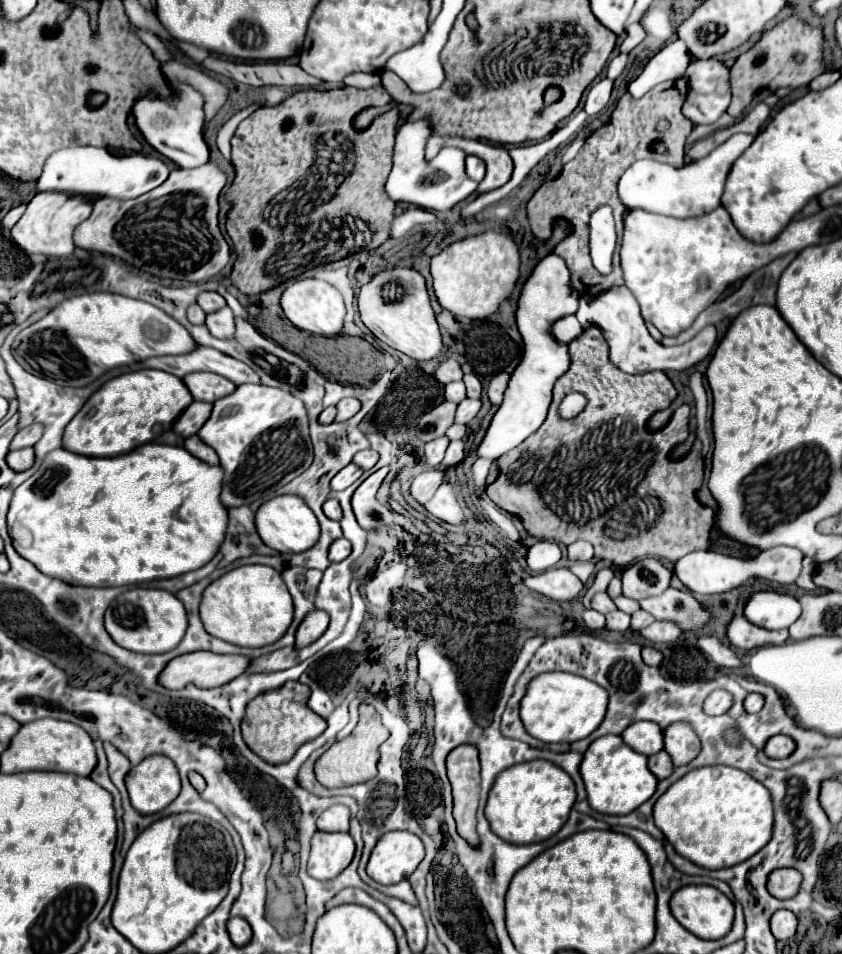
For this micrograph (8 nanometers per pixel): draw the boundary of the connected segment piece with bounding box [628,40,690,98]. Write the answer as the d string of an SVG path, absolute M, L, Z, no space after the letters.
M674 40L646 64L642 74L634 82L628 84L628 92L634 98L642 98L656 84L666 82L670 78L680 78L688 68L688 64L690 54L686 50L686 44L682 40Z

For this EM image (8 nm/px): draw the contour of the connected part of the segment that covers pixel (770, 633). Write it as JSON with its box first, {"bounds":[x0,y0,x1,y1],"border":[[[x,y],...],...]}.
{"bounds":[726,616,788,650],"border":[[[734,616],[726,626],[726,636],[732,646],[754,650],[764,644],[784,644],[788,640],[788,630],[766,630],[750,624],[744,616]]]}

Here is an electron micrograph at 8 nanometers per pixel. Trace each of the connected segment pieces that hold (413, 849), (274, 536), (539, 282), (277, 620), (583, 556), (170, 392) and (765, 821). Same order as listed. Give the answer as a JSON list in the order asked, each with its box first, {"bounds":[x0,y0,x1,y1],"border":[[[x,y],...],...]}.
[{"bounds":[368,830,424,884],"border":[[[394,830],[380,836],[368,860],[368,876],[380,884],[406,880],[424,858],[424,844],[406,830]]]},{"bounds":[256,494,320,554],"border":[[[282,494],[282,496],[270,498],[268,502],[264,502],[256,512],[256,528],[258,528],[258,534],[264,540],[264,544],[274,548],[280,554],[304,552],[304,550],[312,548],[320,536],[320,524],[314,516],[314,512],[310,512],[310,508],[306,508],[306,502],[300,496],[292,496],[292,494]]]},{"bounds":[476,254,580,460],"border":[[[548,254],[546,258],[542,258],[532,276],[526,280],[516,310],[516,326],[524,342],[522,360],[510,374],[510,384],[504,392],[504,400],[494,414],[482,442],[476,448],[478,458],[498,460],[502,454],[524,442],[546,420],[552,402],[554,382],[570,366],[570,354],[566,344],[556,342],[548,332],[548,326],[566,314],[574,314],[578,310],[578,298],[580,294],[572,288],[570,270],[564,258],[558,254]]]},{"bounds":[200,564,292,648],"border":[[[262,564],[238,566],[206,586],[200,618],[208,634],[230,644],[258,648],[276,642],[292,622],[292,596],[278,570]]]},{"bounds":[568,542,592,560],"border":[[[574,542],[568,546],[568,558],[576,560],[590,560],[592,558],[592,544],[590,542]]]},{"bounds":[62,368,194,456],"border":[[[146,368],[116,376],[104,382],[70,420],[64,430],[62,446],[82,456],[118,456],[126,454],[146,442],[152,442],[156,434],[172,428],[176,418],[194,402],[184,382],[170,372]]]},{"bounds":[654,764,772,870],"border":[[[724,764],[702,766],[684,774],[654,804],[654,824],[674,850],[710,870],[734,866],[766,846],[772,836],[772,820],[768,788],[748,772]]]}]

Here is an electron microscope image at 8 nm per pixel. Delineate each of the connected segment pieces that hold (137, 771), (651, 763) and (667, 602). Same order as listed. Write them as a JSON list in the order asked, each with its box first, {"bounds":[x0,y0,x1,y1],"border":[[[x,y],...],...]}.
[{"bounds":[124,756,182,814],"border":[[[148,756],[126,774],[124,782],[140,814],[160,812],[178,798],[182,788],[176,766],[166,756]]]},{"bounds":[648,750,672,780],"border":[[[662,750],[662,752],[654,754],[654,756],[648,756],[648,768],[650,768],[650,772],[652,772],[658,780],[664,780],[664,778],[668,778],[668,776],[672,774],[672,760],[670,760],[670,756]]]},{"bounds":[640,588,712,632],"border":[[[668,588],[660,596],[640,600],[640,606],[656,620],[678,624],[682,632],[698,632],[712,620],[712,614],[694,598],[690,590],[684,592]]]}]

